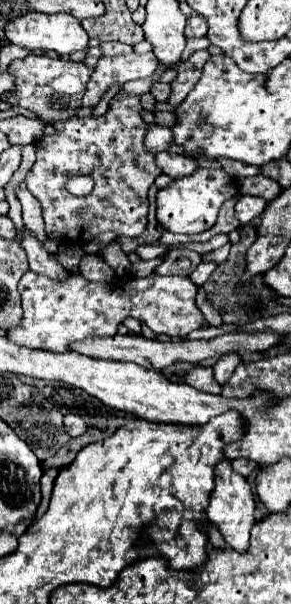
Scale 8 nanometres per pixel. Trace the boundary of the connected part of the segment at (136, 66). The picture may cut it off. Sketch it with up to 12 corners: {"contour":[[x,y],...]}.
{"contour":[[150,53],[100,57],[82,107],[96,107],[112,85],[150,77]]}

